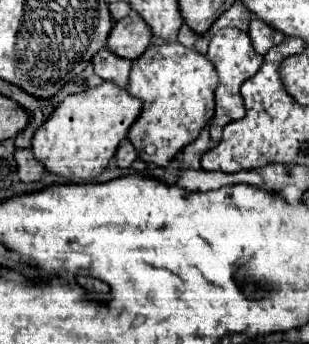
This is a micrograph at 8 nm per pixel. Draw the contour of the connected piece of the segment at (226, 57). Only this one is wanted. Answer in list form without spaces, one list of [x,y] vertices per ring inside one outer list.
[[[227,27],[227,29],[221,29],[219,33],[213,35],[213,39],[209,43],[207,57],[213,61],[213,65],[217,69],[217,75],[219,75],[219,85],[217,85],[217,91],[215,91],[215,115],[213,115],[211,123],[209,123],[211,141],[213,141],[213,145],[217,145],[219,139],[221,139],[223,127],[245,115],[245,107],[243,107],[243,99],[241,99],[239,89],[261,67],[263,55],[255,53],[255,49],[251,45],[251,39],[249,39],[249,35],[245,31]]]

